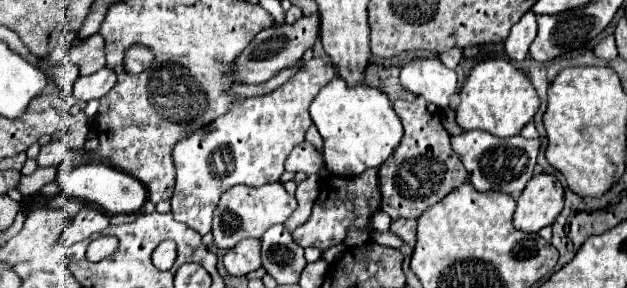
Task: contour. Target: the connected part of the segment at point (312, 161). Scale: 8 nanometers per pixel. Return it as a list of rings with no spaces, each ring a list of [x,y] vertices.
[[[307,140],[301,142],[299,146],[295,146],[293,152],[289,154],[287,162],[285,162],[285,170],[289,170],[289,172],[301,170],[301,172],[305,172],[307,176],[319,174],[323,168],[325,168],[323,154],[321,154],[313,144],[309,144]]]

